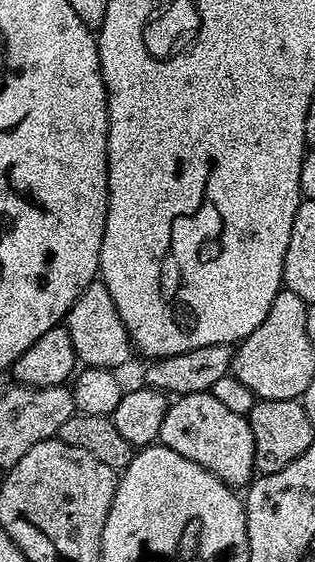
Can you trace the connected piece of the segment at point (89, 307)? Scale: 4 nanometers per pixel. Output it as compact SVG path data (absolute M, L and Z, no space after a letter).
M101 281L89 284L81 297L77 297L77 301L69 309L65 326L69 341L73 341L75 358L80 364L118 369L117 367L133 355L133 344L117 313L117 307L113 305L113 297L109 297L109 289Z

